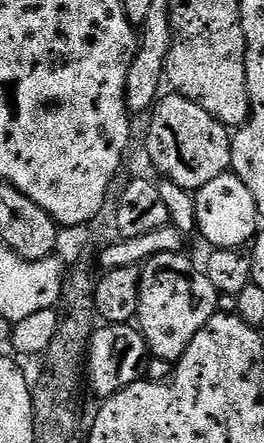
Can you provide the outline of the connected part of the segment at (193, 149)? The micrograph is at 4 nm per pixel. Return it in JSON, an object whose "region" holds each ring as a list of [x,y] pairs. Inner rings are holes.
{"region":[[[175,94],[166,96],[150,112],[152,121],[148,124],[148,156],[165,181],[187,190],[199,190],[206,186],[206,182],[214,182],[214,178],[232,167],[229,129],[186,97]]]}

